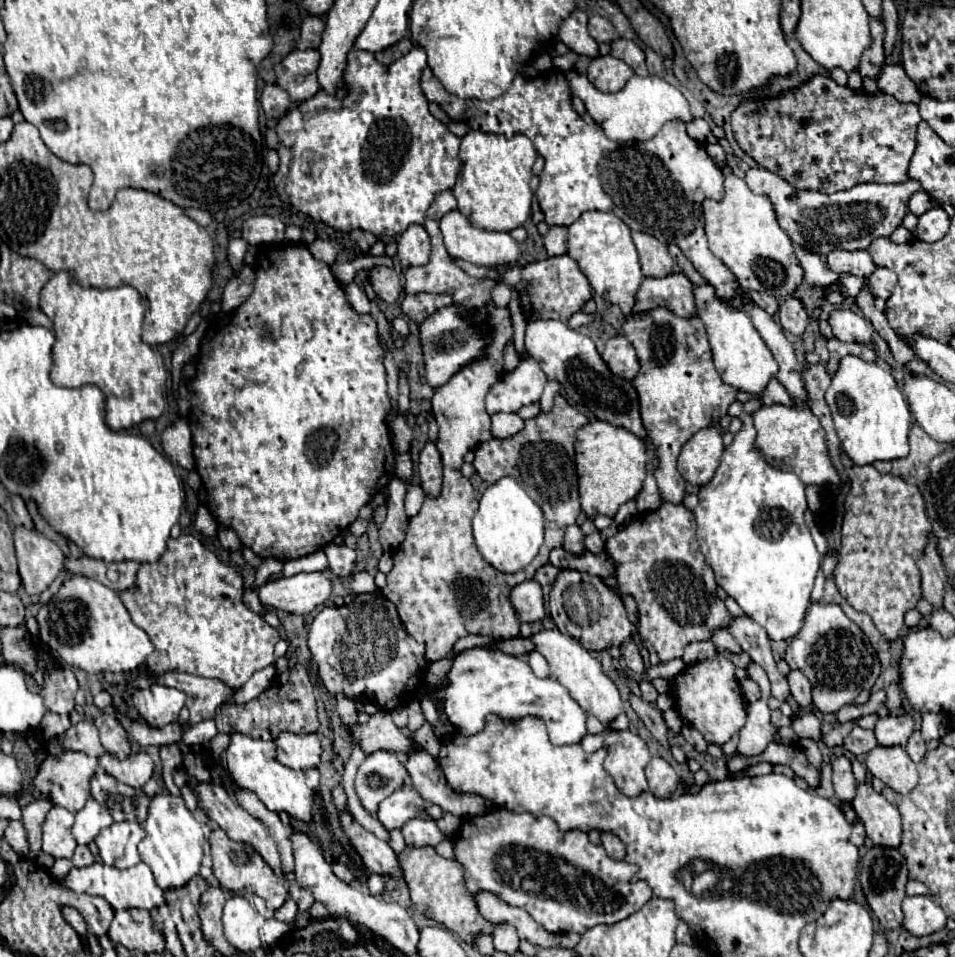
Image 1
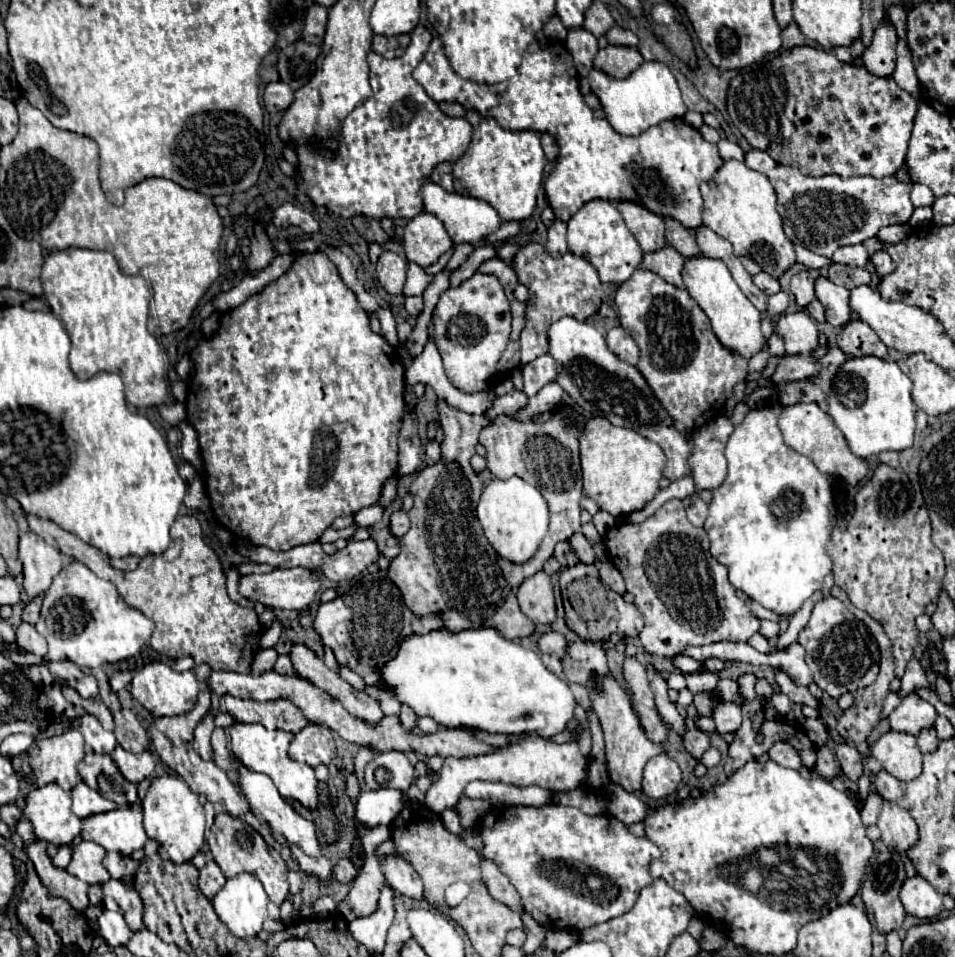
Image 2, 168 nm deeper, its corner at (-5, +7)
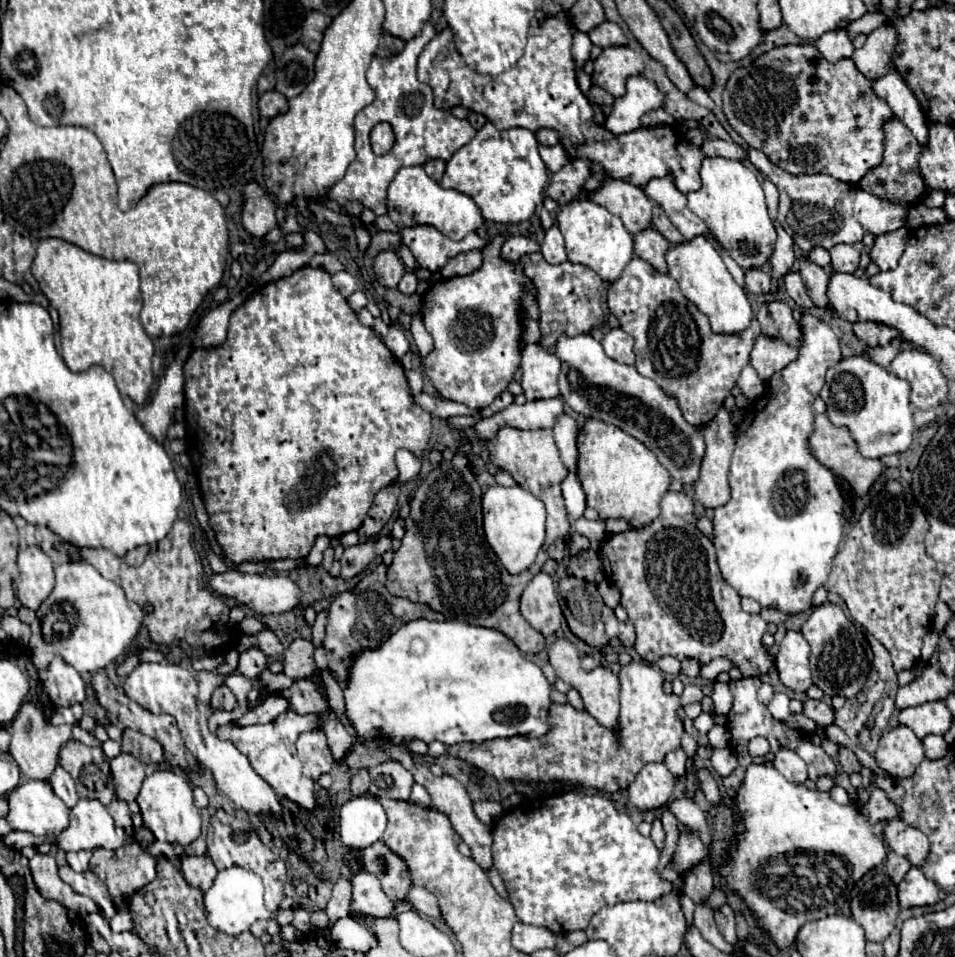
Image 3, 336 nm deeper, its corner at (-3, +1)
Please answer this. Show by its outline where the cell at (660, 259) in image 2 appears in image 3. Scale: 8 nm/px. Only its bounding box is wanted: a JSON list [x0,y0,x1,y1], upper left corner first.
[633,226,669,272]

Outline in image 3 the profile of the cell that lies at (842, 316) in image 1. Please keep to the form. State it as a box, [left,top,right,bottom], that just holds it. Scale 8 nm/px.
[799,256,829,308]

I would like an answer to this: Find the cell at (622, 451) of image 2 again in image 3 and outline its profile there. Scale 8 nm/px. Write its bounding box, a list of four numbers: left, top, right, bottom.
[577,418,671,530]

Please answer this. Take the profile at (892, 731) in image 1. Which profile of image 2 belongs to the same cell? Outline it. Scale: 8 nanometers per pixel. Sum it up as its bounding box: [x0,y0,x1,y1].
[889,694,937,736]

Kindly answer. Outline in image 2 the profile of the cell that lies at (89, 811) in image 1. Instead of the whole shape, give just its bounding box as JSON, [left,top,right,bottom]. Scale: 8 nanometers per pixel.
[71,782,117,818]

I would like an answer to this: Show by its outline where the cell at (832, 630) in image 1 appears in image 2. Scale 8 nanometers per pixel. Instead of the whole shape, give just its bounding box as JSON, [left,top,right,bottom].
[797,596,879,700]

